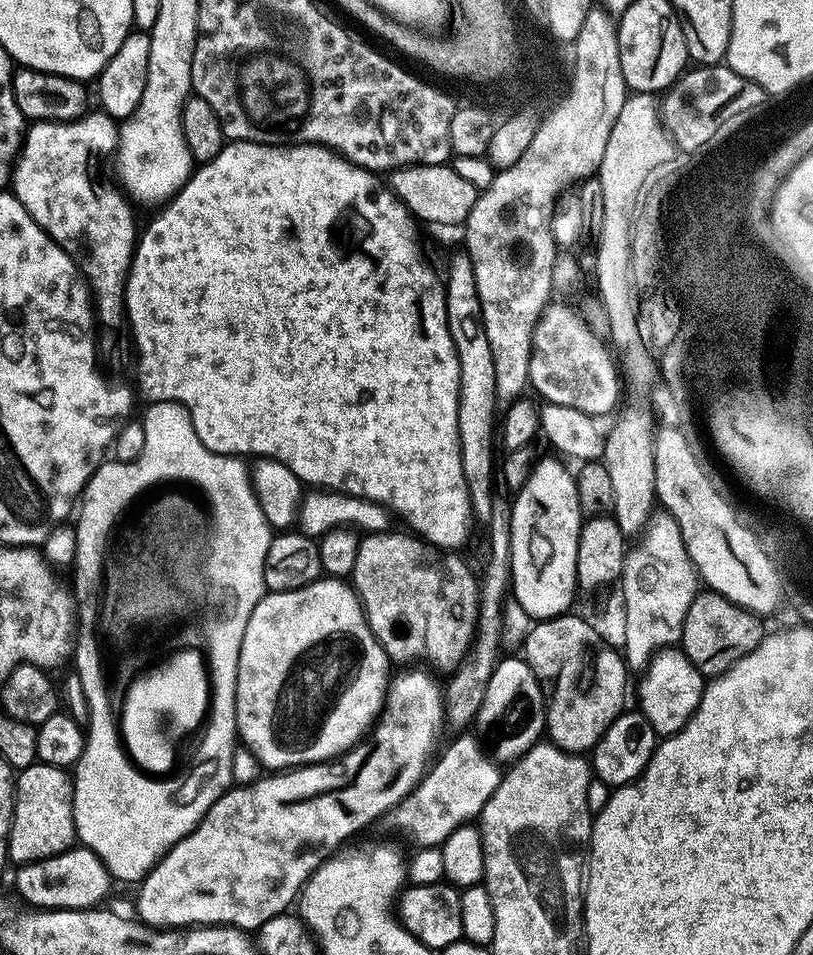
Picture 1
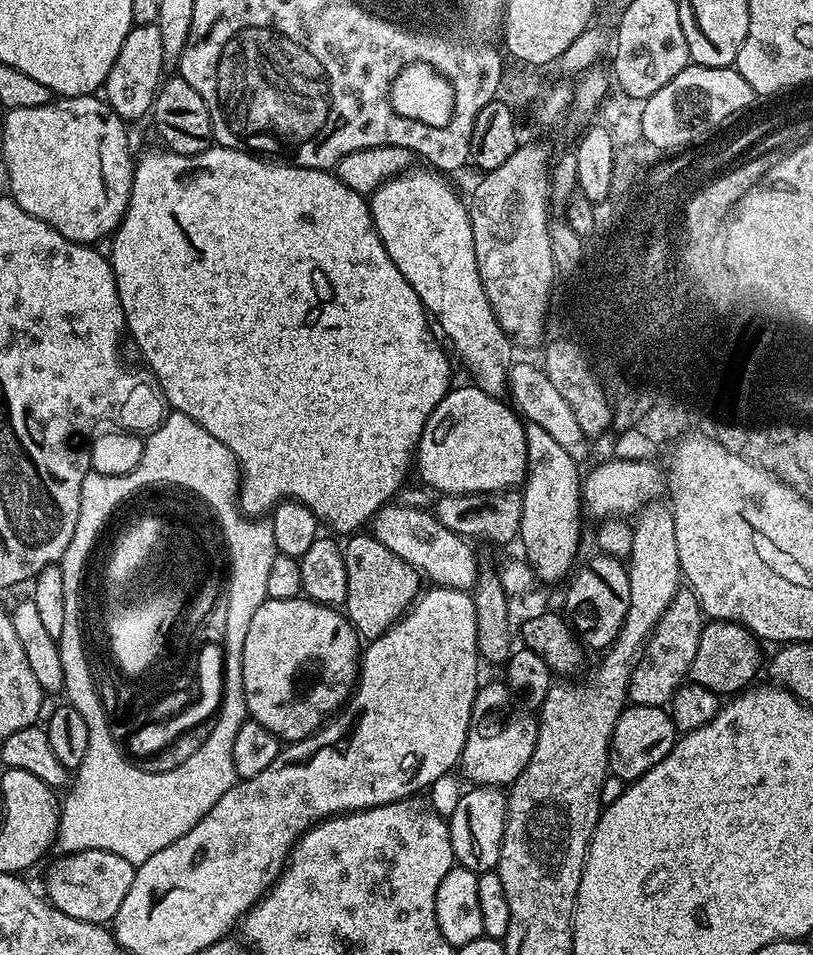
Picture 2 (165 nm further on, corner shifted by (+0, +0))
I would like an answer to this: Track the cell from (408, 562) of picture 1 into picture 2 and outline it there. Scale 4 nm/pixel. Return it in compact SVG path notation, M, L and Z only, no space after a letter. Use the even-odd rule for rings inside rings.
M352 534L343 545L346 562L346 598L343 611L352 623L357 636L365 641L377 640L392 627L409 608L418 595L414 566L402 562L398 554L386 550L371 534Z

